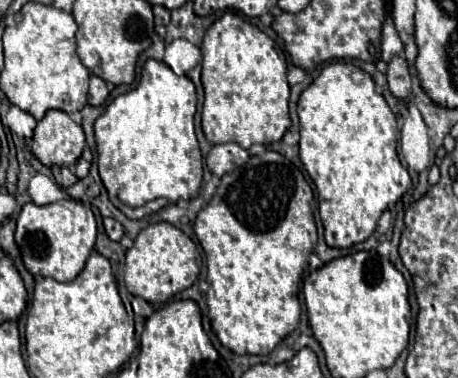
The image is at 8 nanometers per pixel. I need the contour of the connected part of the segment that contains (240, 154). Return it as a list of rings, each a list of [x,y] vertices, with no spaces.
[[[221,143],[211,147],[205,163],[211,173],[221,177],[227,171],[233,171],[235,167],[241,167],[243,163],[247,163],[247,159],[249,159],[249,153],[237,143]]]

